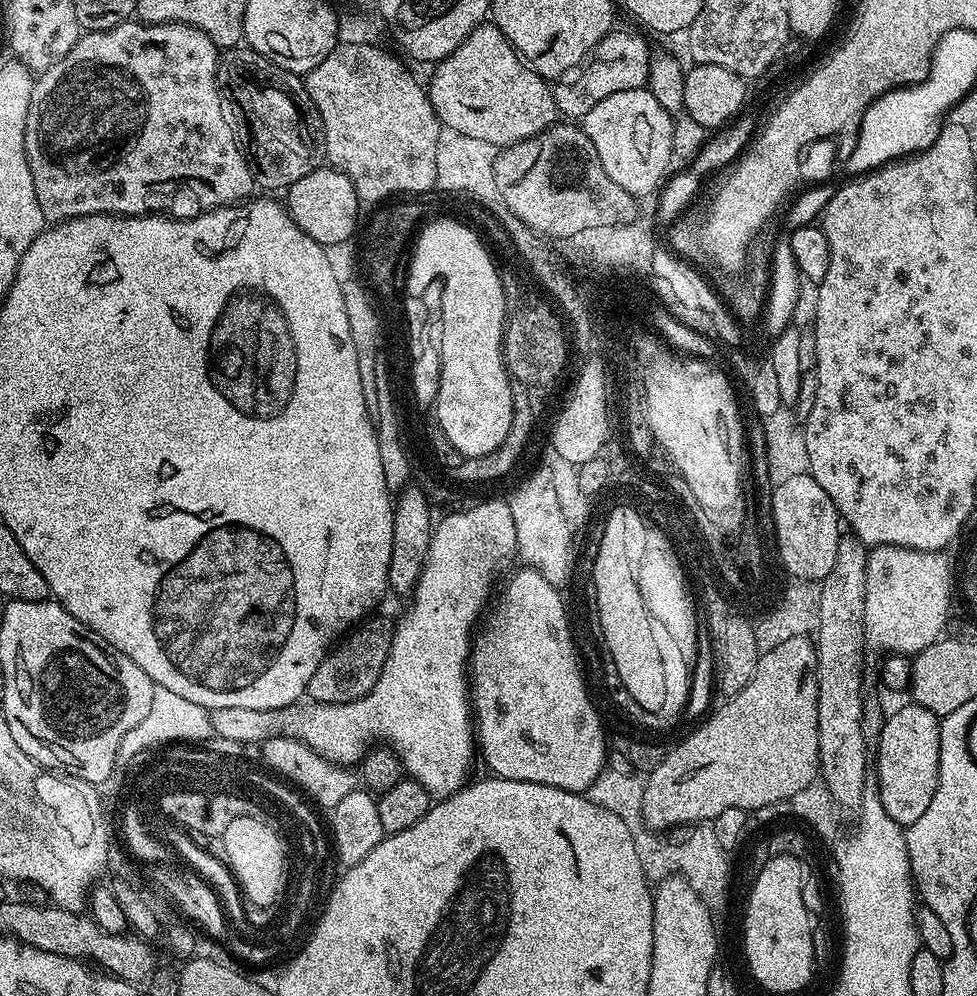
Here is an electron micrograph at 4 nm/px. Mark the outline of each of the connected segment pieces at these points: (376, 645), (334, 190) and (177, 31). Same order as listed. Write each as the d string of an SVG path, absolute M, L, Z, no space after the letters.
M375 616L357 623L328 655L322 658L322 662L318 662L318 670L314 670L308 683L306 696L309 701L318 704L354 702L370 691L374 682L378 682L378 674L382 674L382 666L386 666L386 658L390 654L394 624L384 616Z
M331 166L318 167L306 174L306 178L298 178L298 182L291 184L286 189L286 196L286 207L293 222L314 238L314 242L327 245L353 238L362 201L346 173Z
M129 18L121 23L115 24L113 28L106 28L102 32L85 31L81 35L80 41L73 46L70 54L66 54L58 62L54 62L54 66L50 66L42 73L35 77L32 93L30 94L30 110L26 114L26 134L24 141L26 142L26 158L30 166L30 178L34 178L34 194L38 198L38 206L42 206L42 214L45 221L59 222L62 220L70 220L74 216L146 216L157 211L156 208L163 202L164 196L171 194L175 188L189 188L196 195L196 200L204 210L214 208L225 208L228 204L239 204L240 201L249 199L253 195L252 188L257 187L256 178L254 175L253 165L250 163L249 157L240 149L240 144L236 141L236 132L232 129L232 124L228 121L228 116L224 113L224 104L220 101L220 92L222 96L222 85L218 79L220 70L221 53L218 51L216 44L202 30L198 30L189 24L146 24L136 18Z

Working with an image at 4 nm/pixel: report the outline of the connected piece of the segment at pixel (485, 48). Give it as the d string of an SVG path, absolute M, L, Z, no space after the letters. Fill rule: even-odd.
M491 22L478 25L464 45L457 52L451 52L445 60L439 61L435 68L436 73L432 81L427 81L426 91L437 118L447 131L449 128L468 140L481 140L484 146L507 146L545 132L551 124L557 123L558 113L549 81L521 60L502 30L498 30Z

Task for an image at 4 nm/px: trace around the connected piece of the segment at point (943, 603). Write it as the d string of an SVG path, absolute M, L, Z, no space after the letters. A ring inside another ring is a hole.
M877 544L869 551L864 619L864 638L869 649L881 648L884 654L911 657L941 639L950 620L948 607L952 604L952 568L946 557L944 552L919 552L889 544Z

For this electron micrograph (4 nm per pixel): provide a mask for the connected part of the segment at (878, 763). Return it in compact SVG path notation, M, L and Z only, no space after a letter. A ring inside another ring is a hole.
M907 702L897 712L888 716L880 728L880 745L874 748L874 776L880 779L880 800L890 818L902 826L918 822L930 806L934 790L938 790L940 773L940 722L935 716L915 702Z

